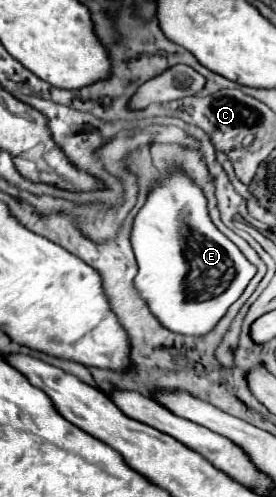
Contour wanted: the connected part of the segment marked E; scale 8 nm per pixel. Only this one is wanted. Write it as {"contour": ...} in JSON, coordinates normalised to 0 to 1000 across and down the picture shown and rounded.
{"contour":[[[649,332],[627,336],[627,340],[612,340],[605,348],[583,348],[583,352],[554,364],[554,372],[547,372],[547,380],[540,380],[540,388],[533,388],[525,412],[518,412],[518,416],[504,421],[504,429],[489,433],[482,465],[475,465],[475,493],[482,493],[482,505],[489,505],[496,529],[504,529],[504,549],[496,549],[496,557],[489,557],[489,577],[496,577],[496,586],[504,586],[504,594],[533,606],[547,630],[583,646],[591,658],[605,658],[612,666],[656,670],[656,674],[743,674],[743,670],[757,670],[757,666],[779,658],[779,650],[815,634],[815,626],[873,598],[880,581],[895,577],[895,569],[902,569],[902,565],[917,561],[917,553],[931,549],[924,533],[895,525],[895,517],[866,505],[866,497],[859,497],[851,489],[837,489],[837,485],[772,453],[772,445],[764,445],[764,437],[757,437],[757,425],[750,425],[750,400],[743,400],[743,392],[736,392],[736,380],[728,380]]]}

